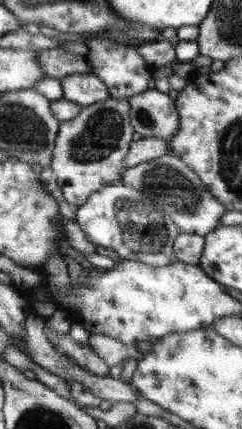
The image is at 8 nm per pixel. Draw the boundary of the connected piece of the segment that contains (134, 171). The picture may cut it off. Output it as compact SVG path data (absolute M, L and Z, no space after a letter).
M172 154L162 155L149 162L128 168L123 172L121 182L136 192L144 194L181 233L204 237L220 225L220 218L226 212L224 207L208 194L196 174Z

